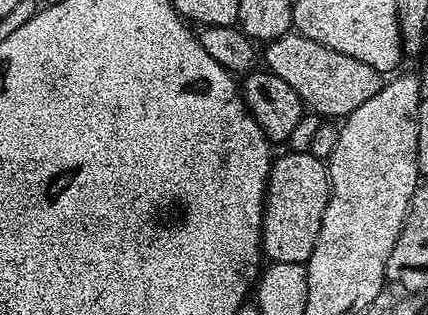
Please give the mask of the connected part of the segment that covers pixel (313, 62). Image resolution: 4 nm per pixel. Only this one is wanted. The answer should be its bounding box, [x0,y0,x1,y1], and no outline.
[261,30,384,118]

